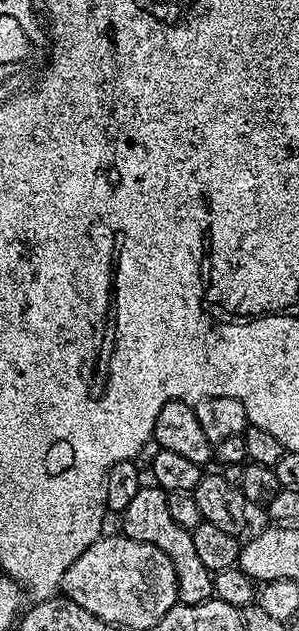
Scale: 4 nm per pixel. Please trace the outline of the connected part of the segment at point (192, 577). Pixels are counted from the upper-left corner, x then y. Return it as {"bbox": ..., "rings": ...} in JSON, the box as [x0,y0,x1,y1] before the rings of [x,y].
{"bbox":[119,486,214,604],"rings":[[[143,486],[135,494],[135,498],[131,498],[131,503],[125,511],[120,513],[119,520],[121,520],[120,531],[124,535],[140,544],[155,546],[163,550],[167,558],[171,558],[177,575],[177,598],[180,603],[202,604],[214,599],[213,576],[207,570],[207,566],[203,566],[199,553],[195,550],[192,531],[179,526],[179,522],[175,522],[175,518],[171,518],[171,514],[167,511],[165,491],[156,486]]]}

